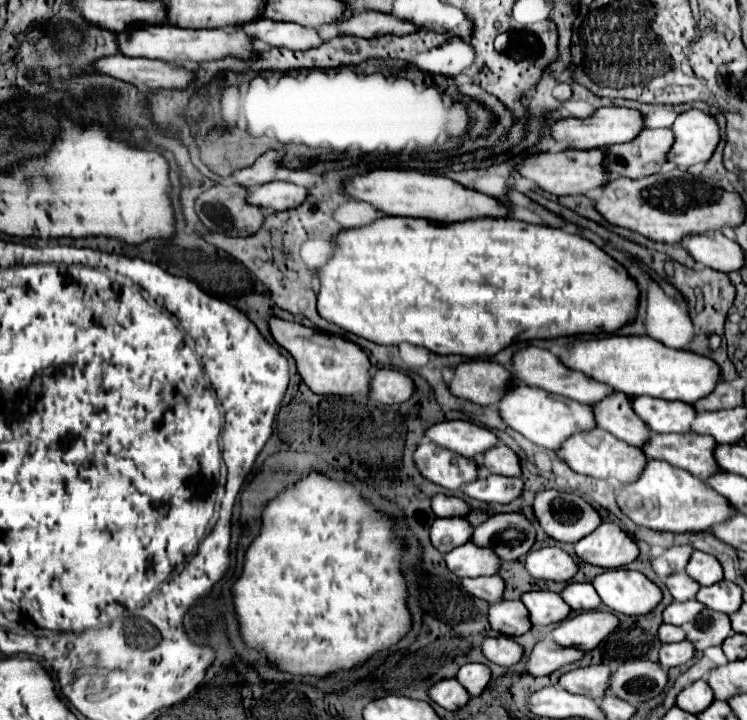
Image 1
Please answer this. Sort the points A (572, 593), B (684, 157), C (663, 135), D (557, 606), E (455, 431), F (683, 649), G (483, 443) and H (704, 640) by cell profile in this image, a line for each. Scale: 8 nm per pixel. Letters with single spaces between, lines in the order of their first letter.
A
B
C
D
E G
F
H

